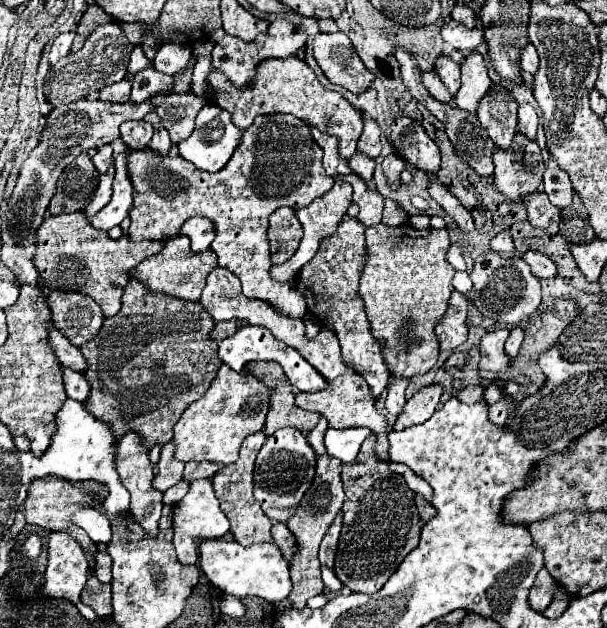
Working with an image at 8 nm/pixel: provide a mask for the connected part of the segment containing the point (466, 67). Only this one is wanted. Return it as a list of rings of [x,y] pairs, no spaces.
[[[471,52],[461,62],[461,88],[455,96],[455,104],[461,110],[475,112],[479,100],[487,94],[491,86],[491,78],[487,76],[485,60],[479,52]]]

